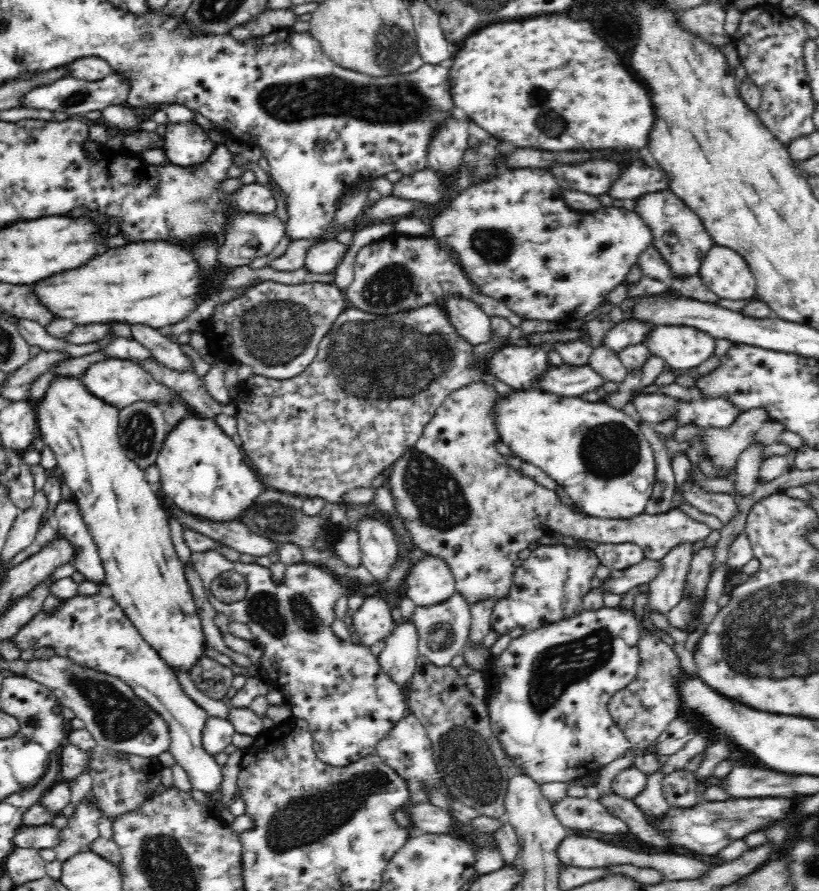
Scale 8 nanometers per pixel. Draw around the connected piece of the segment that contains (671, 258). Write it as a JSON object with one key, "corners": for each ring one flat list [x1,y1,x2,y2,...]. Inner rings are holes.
{"corners":[[670,190,643,194,640,198,633,200,632,204,633,212,642,217,642,220,650,227,653,246,659,250,671,268,671,277,684,279,699,275,704,256,715,244,700,217]]}

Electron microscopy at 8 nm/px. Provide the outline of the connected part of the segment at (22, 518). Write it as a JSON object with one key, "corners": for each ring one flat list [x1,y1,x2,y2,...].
{"corners":[[43,489,34,494,32,506,17,514,1,552,3,562,9,562,16,554,34,542,44,512,48,510,48,497]]}

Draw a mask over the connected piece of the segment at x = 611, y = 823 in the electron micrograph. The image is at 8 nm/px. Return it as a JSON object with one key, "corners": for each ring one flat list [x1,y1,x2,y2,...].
{"corners":[[564,796,560,802,552,804,556,818,569,829,596,830,606,834,626,834,628,825,612,815,600,800,588,797]]}

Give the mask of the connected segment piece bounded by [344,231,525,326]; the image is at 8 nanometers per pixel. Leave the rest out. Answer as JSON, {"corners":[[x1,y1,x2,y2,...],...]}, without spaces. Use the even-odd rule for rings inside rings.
{"corners":[[394,231,380,240,360,247,360,250,356,253,353,282,344,293,349,306,378,315,410,311,422,308,426,304,440,303,444,297,450,295,460,295,460,297,472,299,472,301,476,302,489,317,501,316,508,319,512,326,520,326,522,324,524,317,512,312,502,301,472,291,472,287,474,286,472,286,469,278,456,262,453,253,436,238,410,237]]}

